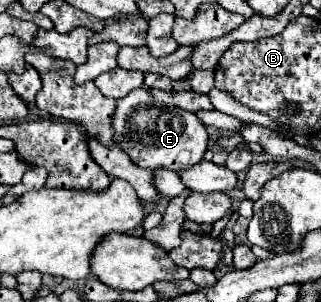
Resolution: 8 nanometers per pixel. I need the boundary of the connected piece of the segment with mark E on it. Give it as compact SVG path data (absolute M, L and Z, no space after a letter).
M144 88L132 90L128 96L116 100L116 112L112 116L112 128L114 128L114 142L120 146L130 160L148 170L166 168L166 170L184 170L188 166L194 166L202 160L206 146L208 146L208 134L204 124L188 110L180 110L178 106L164 106L152 100L152 94Z

